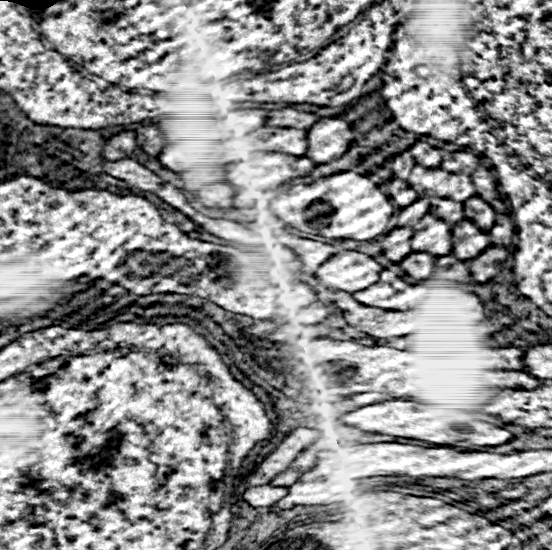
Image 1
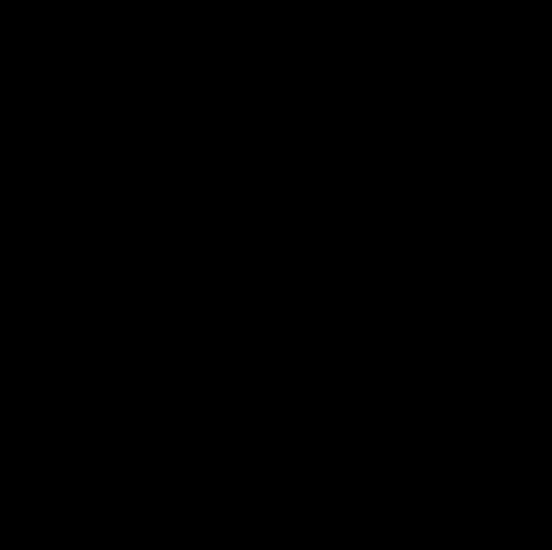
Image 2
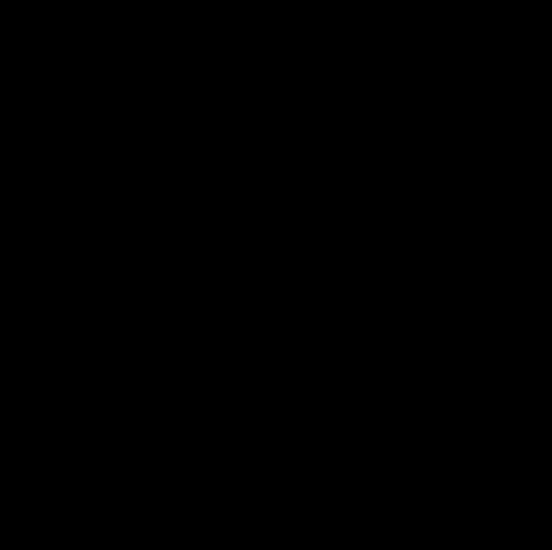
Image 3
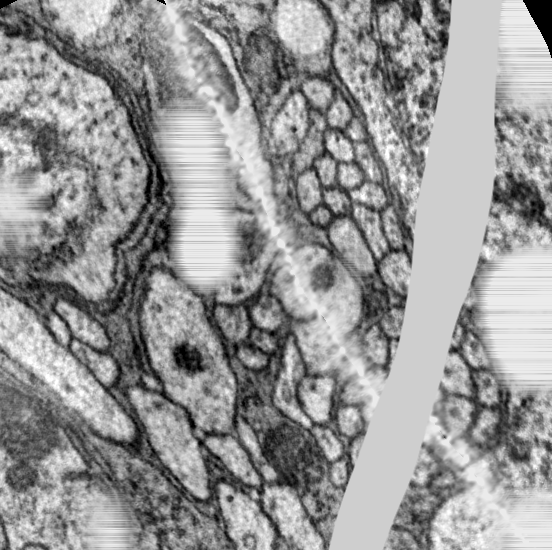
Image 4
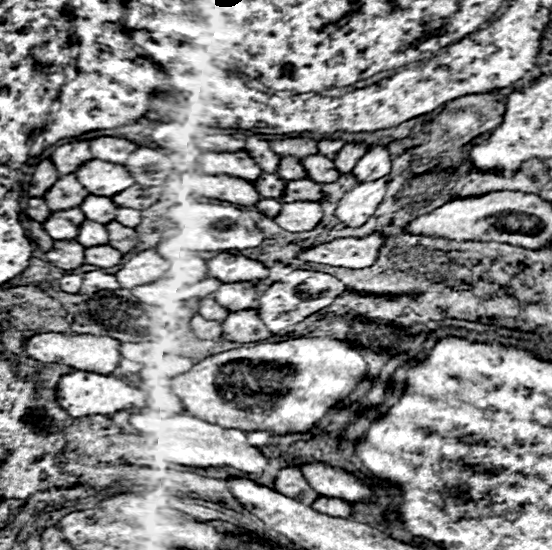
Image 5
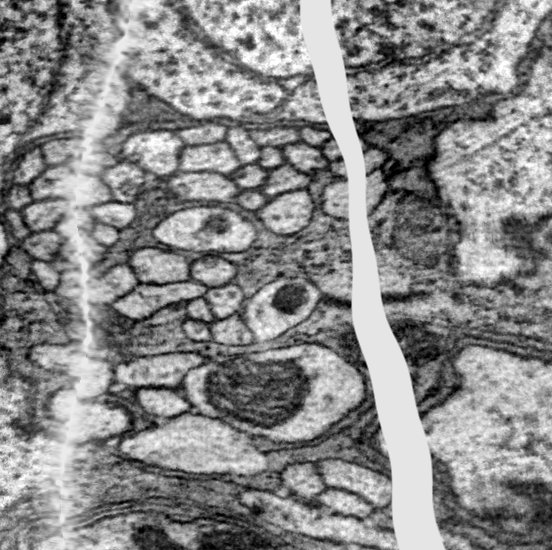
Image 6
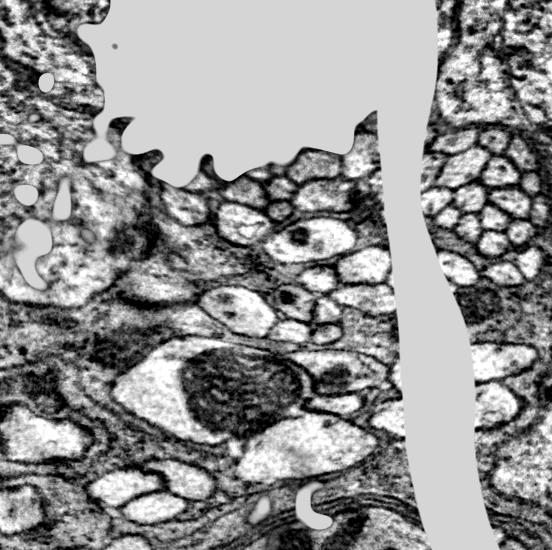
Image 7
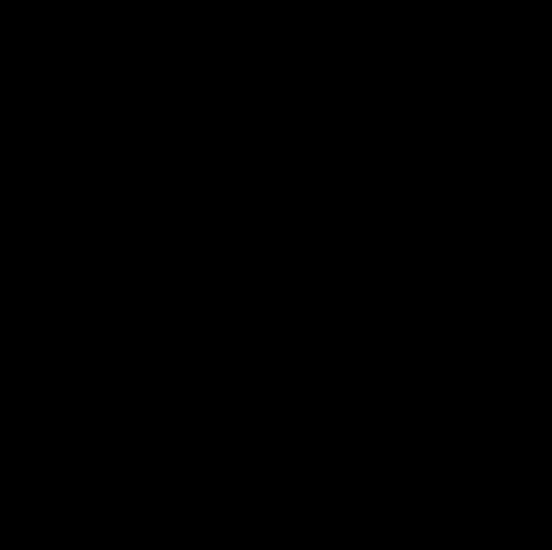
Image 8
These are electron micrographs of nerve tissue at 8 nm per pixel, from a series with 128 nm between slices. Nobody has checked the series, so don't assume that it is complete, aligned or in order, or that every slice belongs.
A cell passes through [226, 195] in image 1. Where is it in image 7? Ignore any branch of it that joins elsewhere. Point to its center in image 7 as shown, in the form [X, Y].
[230, 217]

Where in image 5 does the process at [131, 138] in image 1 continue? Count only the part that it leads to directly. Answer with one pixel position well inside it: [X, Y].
[372, 166]

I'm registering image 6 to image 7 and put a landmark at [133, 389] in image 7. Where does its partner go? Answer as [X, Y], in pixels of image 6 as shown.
[367, 390]

